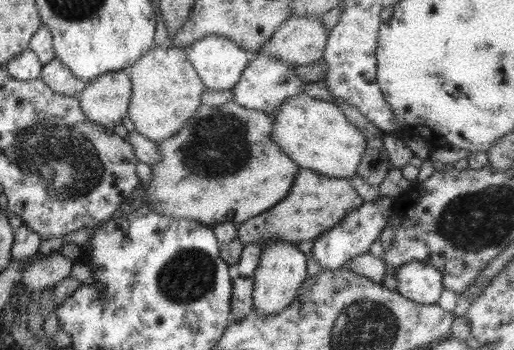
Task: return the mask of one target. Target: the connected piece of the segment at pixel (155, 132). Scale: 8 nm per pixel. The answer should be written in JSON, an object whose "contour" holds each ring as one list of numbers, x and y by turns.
{"contour":[[154,46,126,71,132,83,132,96,129,100,127,116,134,123,137,133,155,143,174,136,174,133,177,133,190,117,196,115,197,108,201,105,201,94,207,89,196,69,187,59,184,47]]}

